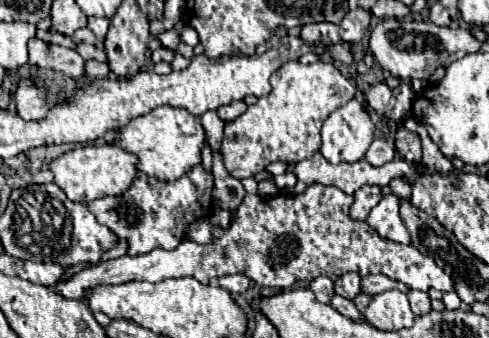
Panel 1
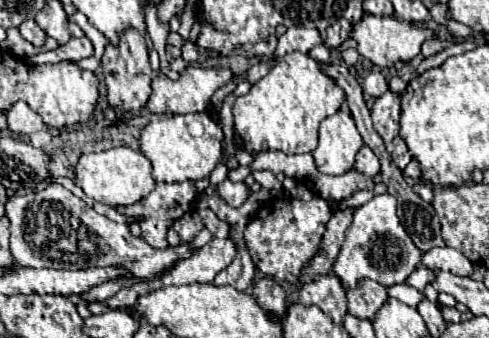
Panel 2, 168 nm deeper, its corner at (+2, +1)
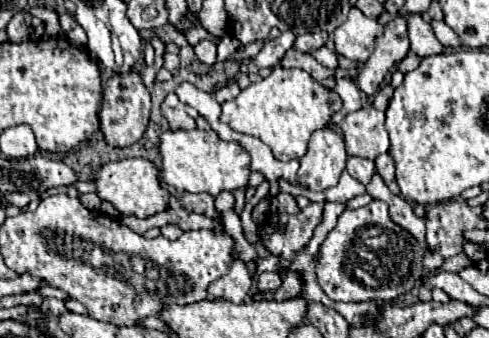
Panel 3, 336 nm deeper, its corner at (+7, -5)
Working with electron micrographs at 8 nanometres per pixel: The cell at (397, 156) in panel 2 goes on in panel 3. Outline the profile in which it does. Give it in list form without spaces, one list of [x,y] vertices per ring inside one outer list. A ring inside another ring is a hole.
[[[381,154],[375,158],[375,166],[377,166],[377,172],[381,174],[381,178],[385,180],[385,184],[393,182],[395,180],[395,162],[391,158],[391,154]]]

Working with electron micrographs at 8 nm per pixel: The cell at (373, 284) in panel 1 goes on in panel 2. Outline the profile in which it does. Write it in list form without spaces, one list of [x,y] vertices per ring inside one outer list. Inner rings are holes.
[[[420,266],[408,280],[406,280],[406,284],[410,284],[410,286],[414,286],[416,290],[424,290],[426,288],[426,284],[430,284],[430,282],[434,282],[434,272],[432,270],[428,270],[428,268],[424,268],[424,266]]]

